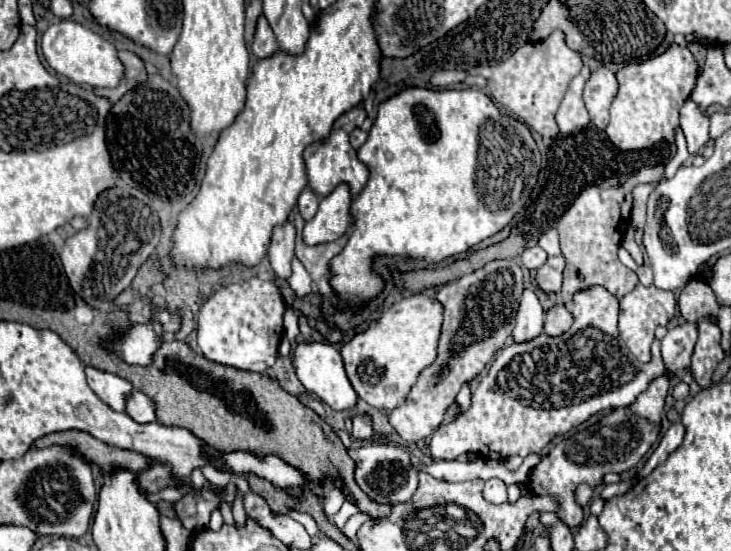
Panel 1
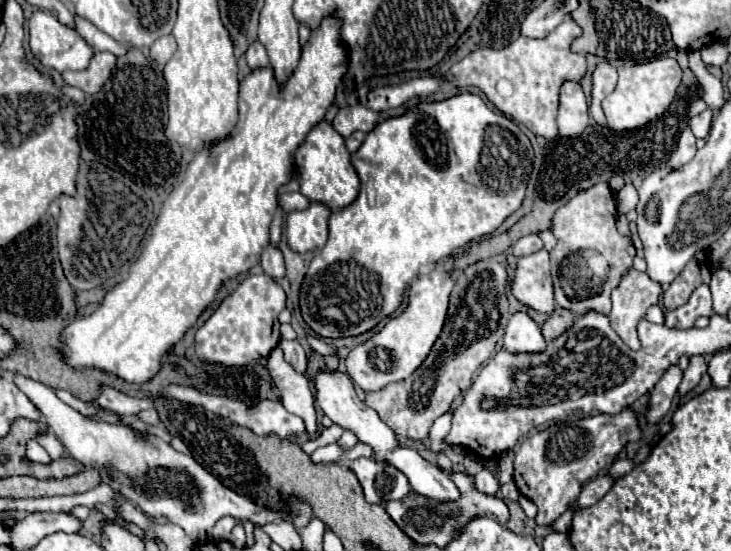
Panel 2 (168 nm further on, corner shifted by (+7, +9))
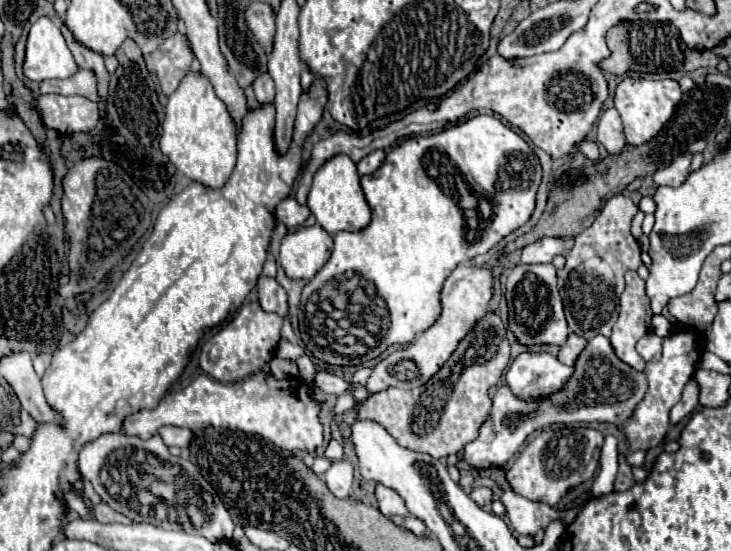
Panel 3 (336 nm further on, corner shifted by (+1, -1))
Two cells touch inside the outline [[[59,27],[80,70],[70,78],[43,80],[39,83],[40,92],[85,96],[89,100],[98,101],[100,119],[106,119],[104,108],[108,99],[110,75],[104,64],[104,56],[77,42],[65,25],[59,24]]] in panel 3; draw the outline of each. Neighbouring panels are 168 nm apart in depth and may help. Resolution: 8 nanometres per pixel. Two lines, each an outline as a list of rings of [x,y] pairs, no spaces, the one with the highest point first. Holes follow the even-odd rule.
[[[59,24],[59,27],[79,69],[93,71],[95,77],[97,77],[99,116],[100,119],[106,119],[104,108],[108,99],[110,75],[104,64],[104,56],[93,52],[93,50],[89,50],[89,48],[83,46],[83,44],[77,42],[65,25]]]
[[[80,69],[73,76],[64,79],[48,79],[39,83],[42,94],[59,94],[61,96],[85,96],[98,101],[97,77],[93,71]]]

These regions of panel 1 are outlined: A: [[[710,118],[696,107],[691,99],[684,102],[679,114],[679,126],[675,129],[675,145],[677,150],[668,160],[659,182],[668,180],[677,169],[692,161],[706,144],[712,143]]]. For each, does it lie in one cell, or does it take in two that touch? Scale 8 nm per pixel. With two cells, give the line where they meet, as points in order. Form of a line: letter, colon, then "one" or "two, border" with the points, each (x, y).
A: two, border (679, 126), (686, 141), (687, 151), (692, 156)

